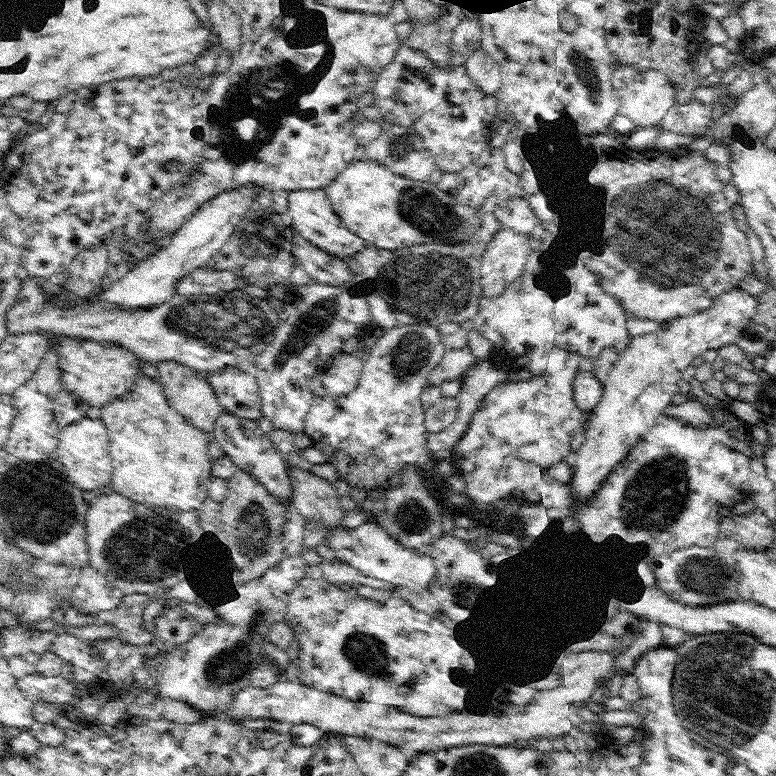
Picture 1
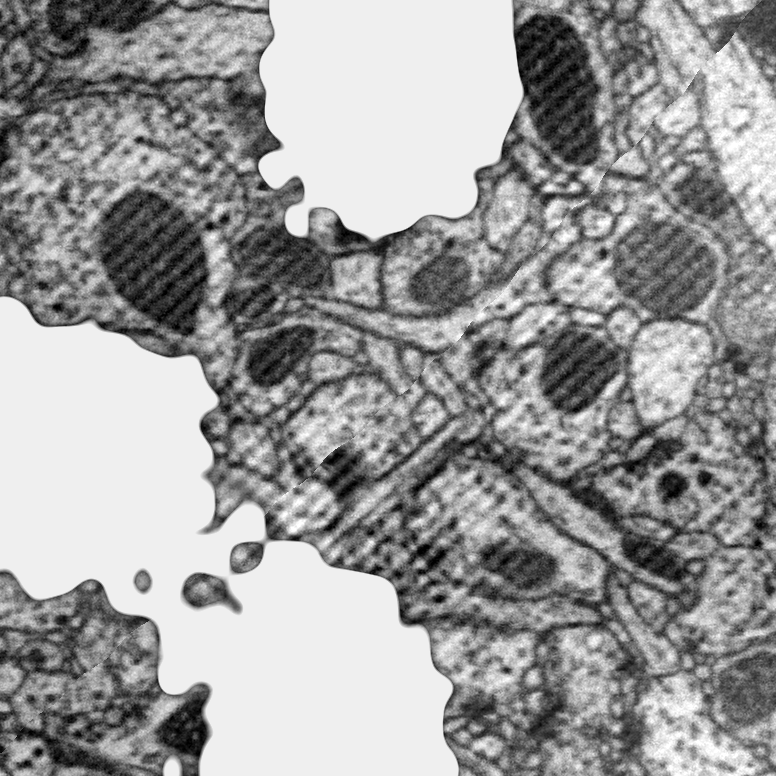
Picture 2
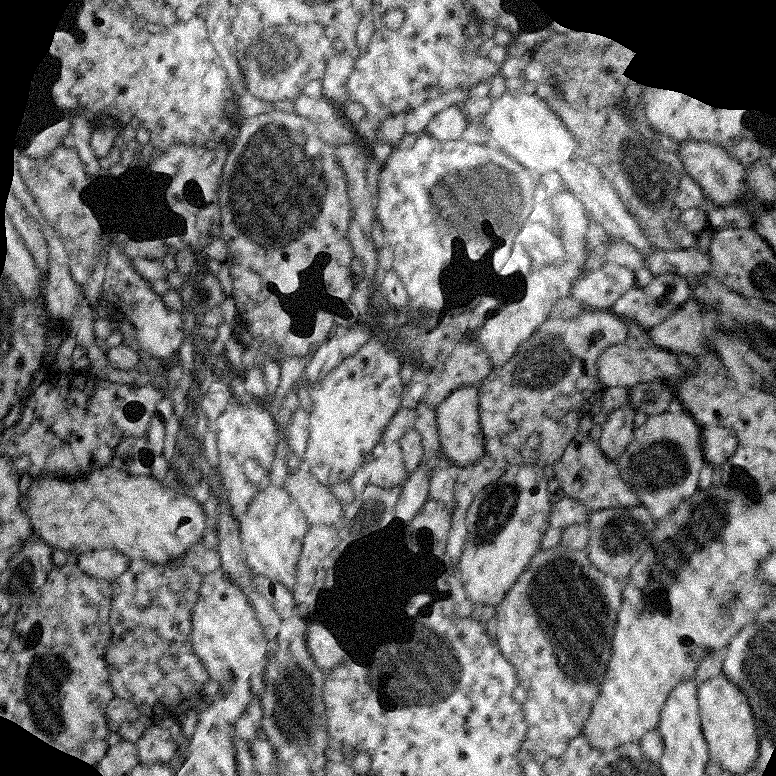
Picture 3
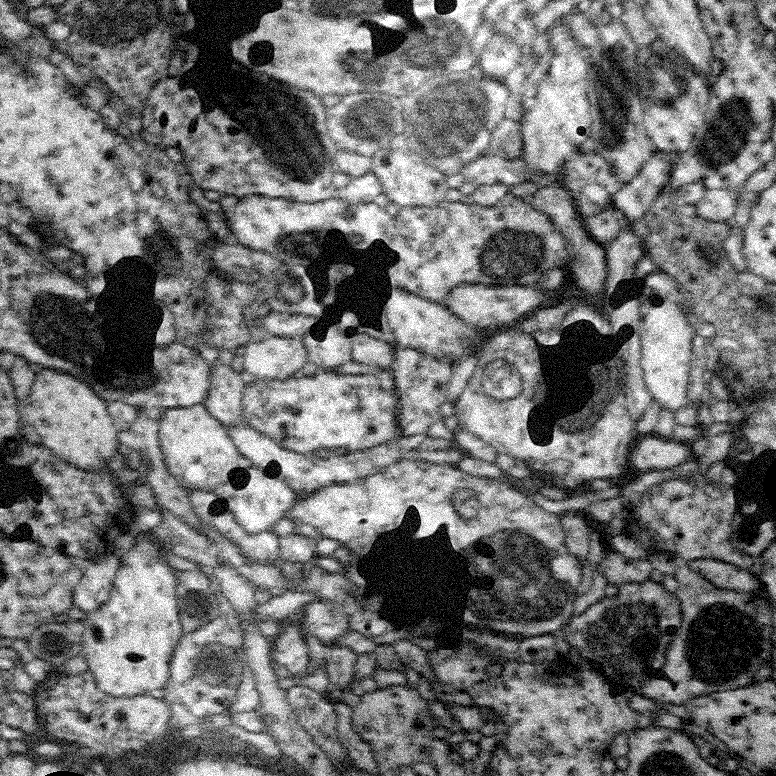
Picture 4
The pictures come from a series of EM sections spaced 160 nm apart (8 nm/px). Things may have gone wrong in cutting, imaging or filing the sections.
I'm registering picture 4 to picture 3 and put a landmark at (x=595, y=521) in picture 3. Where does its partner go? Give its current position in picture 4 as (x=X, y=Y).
(x=371, y=141)

